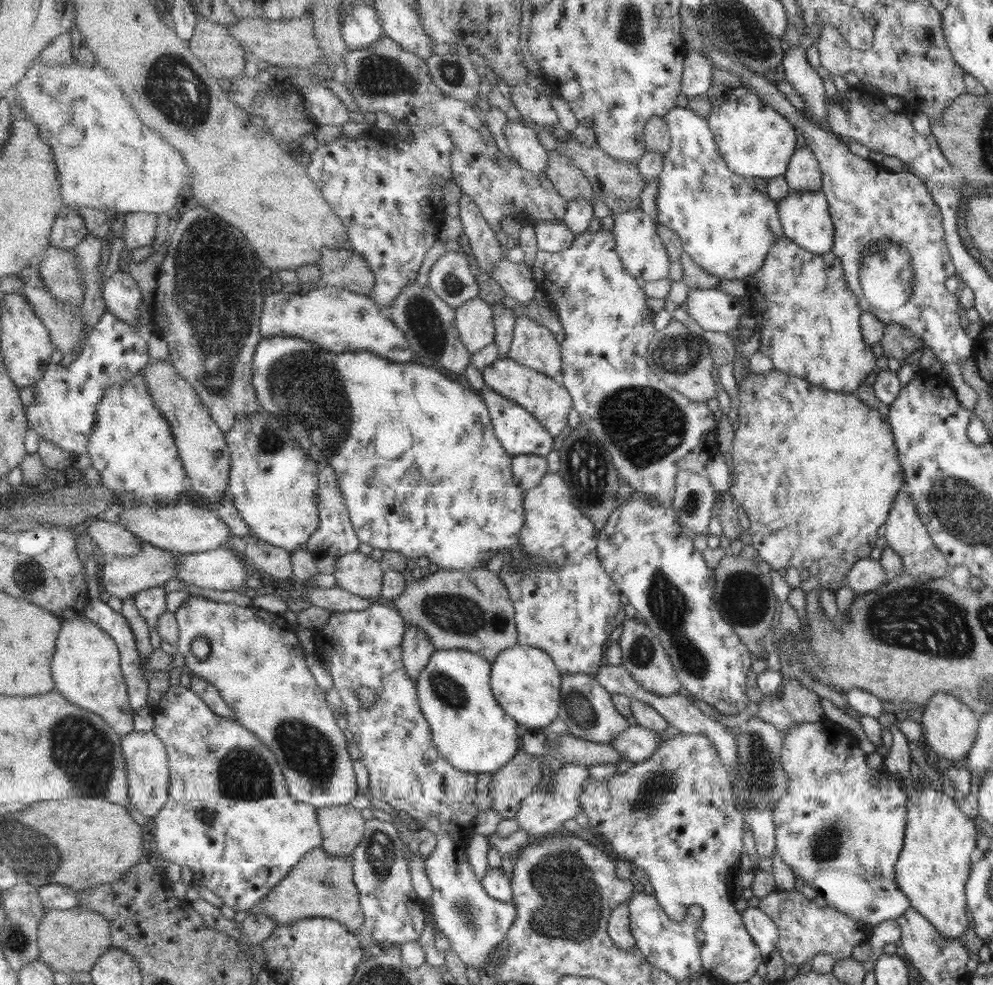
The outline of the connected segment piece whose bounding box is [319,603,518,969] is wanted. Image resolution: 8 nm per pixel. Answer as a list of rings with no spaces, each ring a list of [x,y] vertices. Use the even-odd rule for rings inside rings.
[[[372,603],[369,608],[360,611],[348,610],[347,612],[332,612],[327,620],[327,624],[322,629],[319,629],[319,650],[325,652],[325,654],[327,654],[327,660],[331,662],[330,671],[333,679],[335,679],[335,688],[339,691],[345,707],[343,714],[348,720],[347,729],[353,734],[353,740],[360,750],[360,760],[368,770],[369,794],[379,800],[389,802],[394,809],[404,810],[411,817],[420,821],[424,825],[423,828],[436,834],[438,840],[437,846],[426,860],[427,876],[429,876],[429,880],[433,883],[433,894],[428,900],[428,903],[430,903],[432,910],[434,910],[434,917],[437,919],[439,931],[442,931],[448,937],[451,950],[455,951],[465,964],[469,964],[469,966],[475,969],[479,968],[479,966],[485,966],[485,964],[493,958],[493,952],[499,948],[499,944],[505,942],[508,932],[511,931],[511,927],[513,927],[515,920],[517,920],[518,909],[512,903],[495,900],[495,897],[489,896],[486,888],[483,888],[483,883],[475,874],[471,863],[467,862],[467,853],[465,850],[470,835],[476,830],[475,819],[480,813],[479,808],[475,805],[475,798],[477,798],[477,776],[476,774],[471,774],[471,772],[461,772],[461,770],[455,768],[442,755],[442,752],[439,752],[435,744],[432,728],[429,722],[427,722],[427,718],[422,712],[422,706],[419,702],[418,685],[415,684],[415,681],[411,680],[411,676],[407,674],[407,670],[405,666],[403,666],[402,646],[407,627],[406,620],[398,609],[389,608],[389,606],[384,606],[383,604]],[[363,686],[367,686],[367,688],[371,688],[377,693],[377,703],[375,703],[373,707],[365,707],[365,705],[361,703],[361,698],[358,697],[358,689],[363,688]]]

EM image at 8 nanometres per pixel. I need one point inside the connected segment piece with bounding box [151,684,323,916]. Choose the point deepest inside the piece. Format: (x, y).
(230, 818)

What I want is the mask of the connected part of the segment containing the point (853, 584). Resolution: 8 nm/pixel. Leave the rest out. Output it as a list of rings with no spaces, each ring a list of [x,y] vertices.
[[[869,557],[856,560],[845,575],[844,585],[857,594],[873,592],[885,584],[890,576],[879,566],[879,563]]]

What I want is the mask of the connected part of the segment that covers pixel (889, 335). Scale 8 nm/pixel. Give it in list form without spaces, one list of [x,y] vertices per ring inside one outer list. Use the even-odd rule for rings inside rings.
[[[884,323],[879,344],[885,357],[899,362],[903,362],[913,350],[923,348],[922,340],[914,332],[895,323]]]

